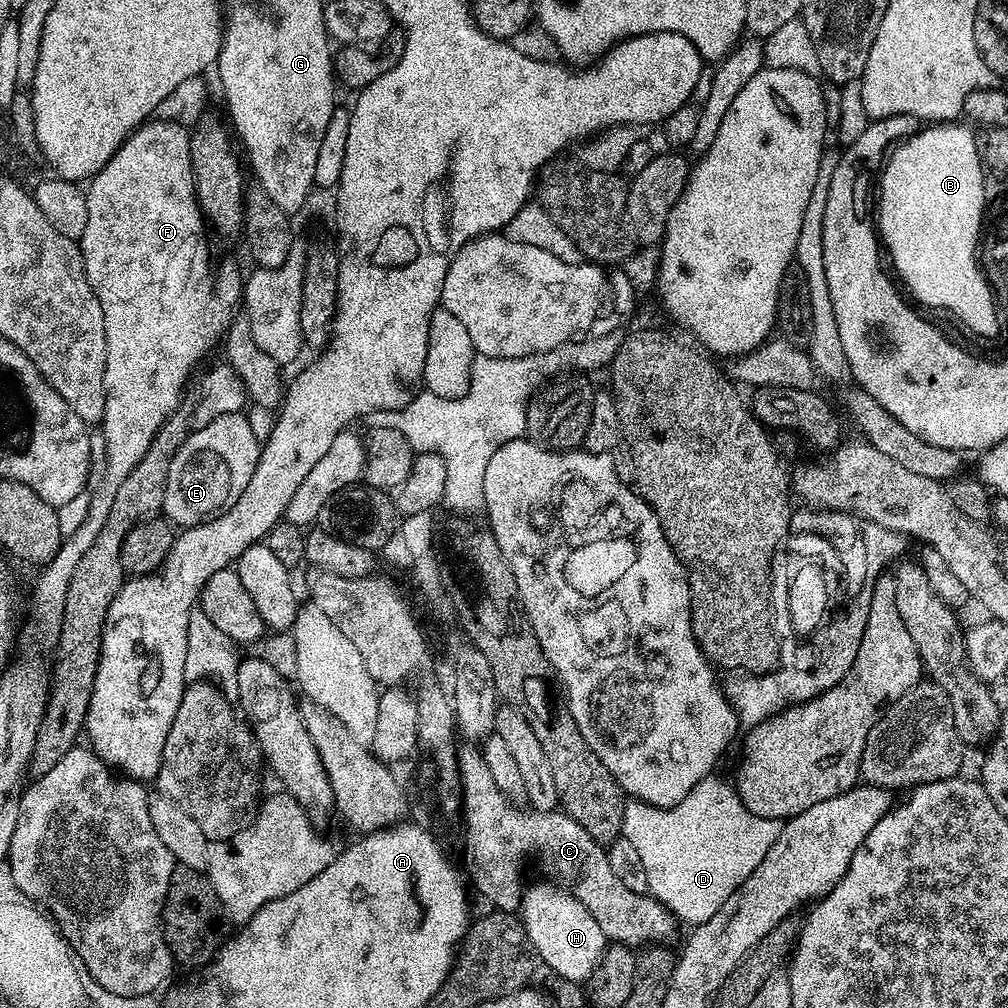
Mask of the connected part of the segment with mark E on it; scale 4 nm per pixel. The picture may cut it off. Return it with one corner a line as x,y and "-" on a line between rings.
243,411
222,414
208,426
189,431
186,442
182,442
182,446
176,451
170,462
163,515
181,529
193,528
220,516
227,508
234,506
234,502
238,502
238,498
242,498
242,490
246,490
246,482
250,482
250,474
254,474
256,469
261,447
262,442
257,439
248,417

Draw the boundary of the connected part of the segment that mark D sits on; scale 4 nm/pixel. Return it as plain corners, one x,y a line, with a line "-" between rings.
713,774
707,776
705,780
700,780
673,808
655,808
653,804
646,804
644,801
635,798
629,799
624,805
622,836
623,839
629,840
633,844
634,850
638,850
638,855
642,858
642,866
646,866
648,892
659,904
663,904
676,917
677,921
684,923
685,920
688,926
704,924
710,918
714,918
714,914
718,914
718,910
726,902
726,898
730,898
730,894
737,892
746,882
746,878
750,878
750,874
754,874
758,862
762,862
762,858
766,858
766,850
770,850
770,846
774,846
782,827
781,821
767,820
750,810
746,810
746,806
741,802
740,795
736,792
735,787
729,781
727,784
726,781
719,780
718,776

